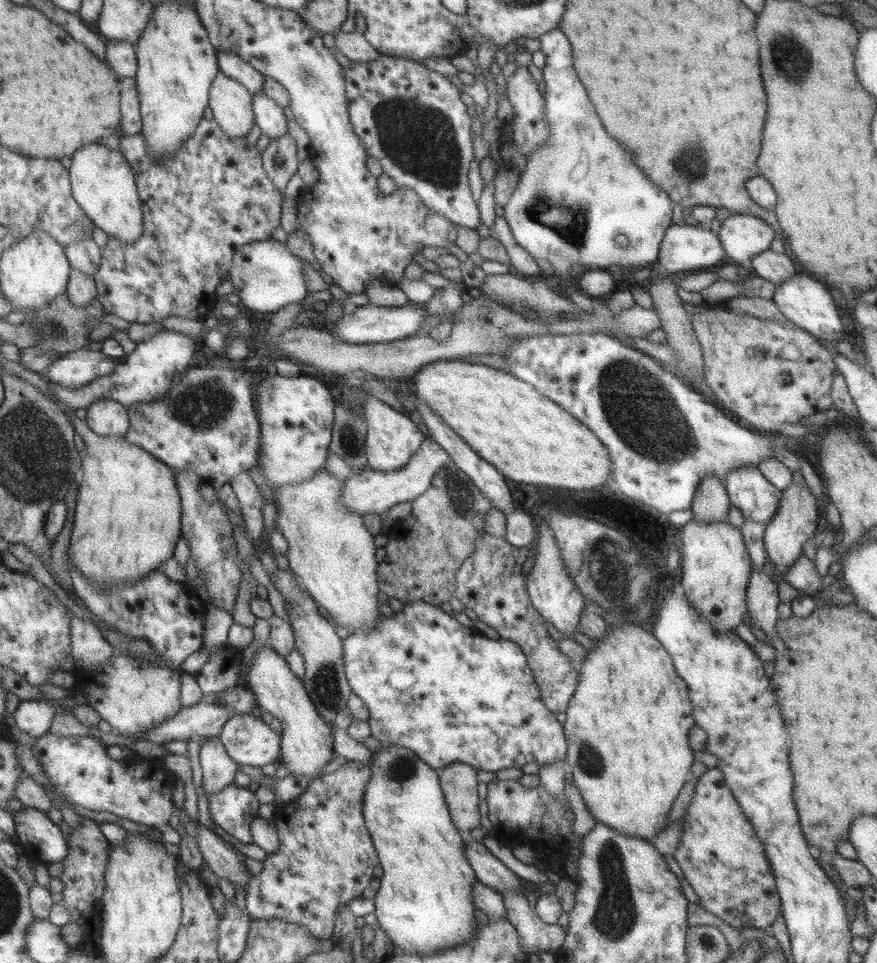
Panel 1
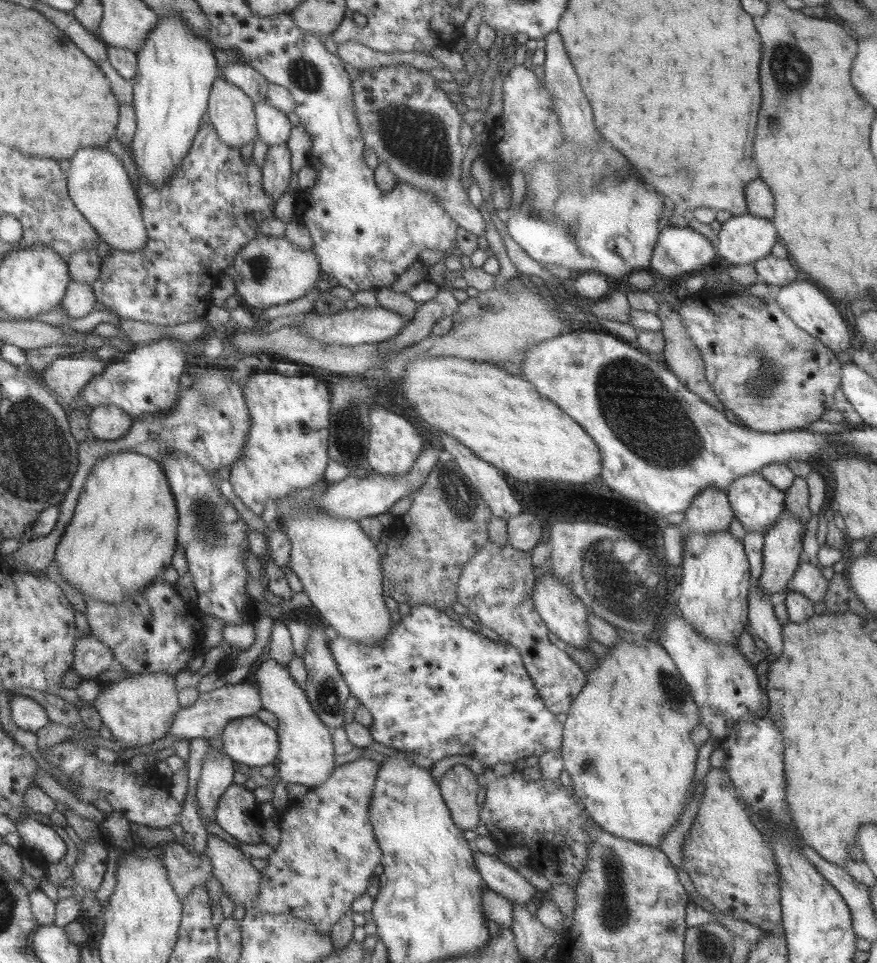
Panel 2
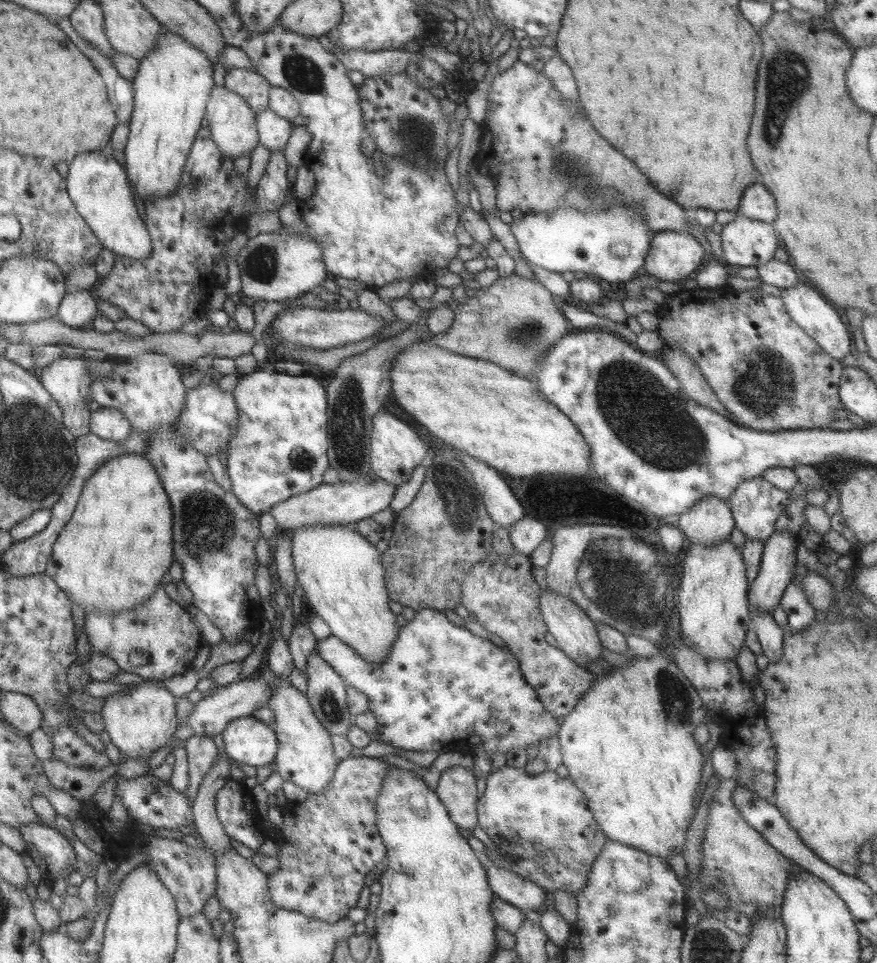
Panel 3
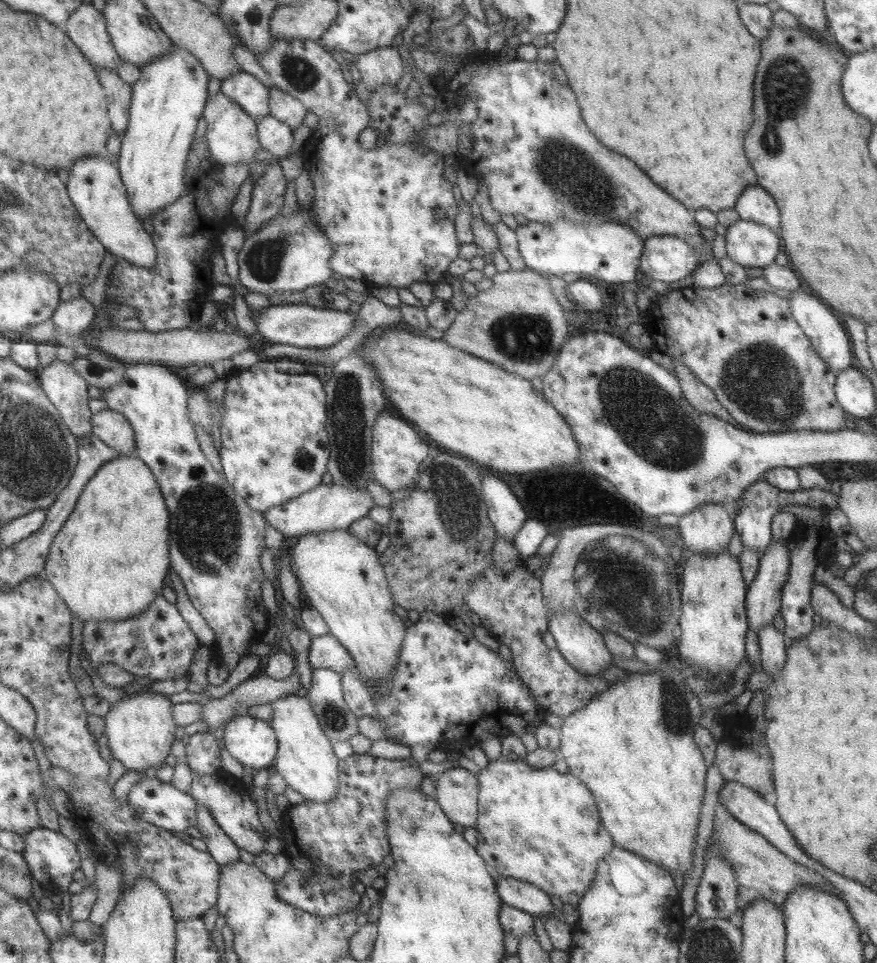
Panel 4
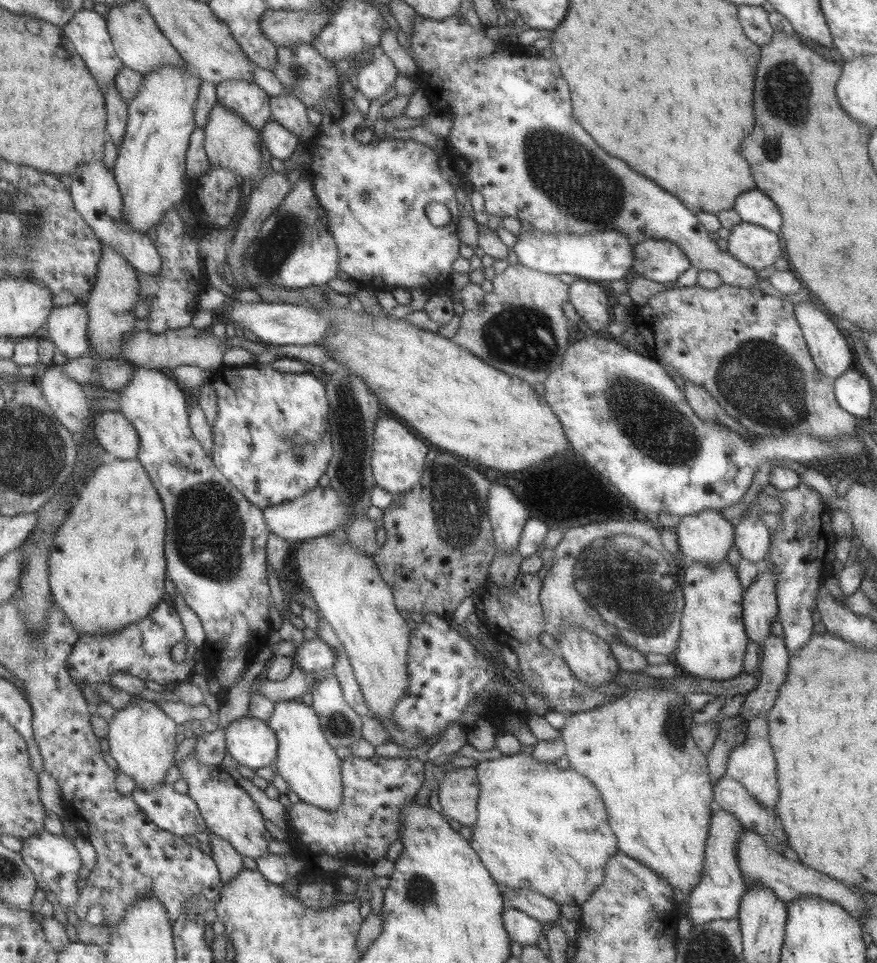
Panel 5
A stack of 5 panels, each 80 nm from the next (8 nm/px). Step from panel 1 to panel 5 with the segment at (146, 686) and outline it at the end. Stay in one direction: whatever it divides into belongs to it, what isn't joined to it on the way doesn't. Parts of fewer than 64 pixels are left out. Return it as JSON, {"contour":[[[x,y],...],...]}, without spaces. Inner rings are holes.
{"contour":[[[141,700],[117,709],[113,721],[107,724],[109,754],[115,767],[119,772],[130,776],[136,788],[155,788],[164,782],[167,770],[174,765],[175,732],[175,722],[156,706],[156,702]]]}

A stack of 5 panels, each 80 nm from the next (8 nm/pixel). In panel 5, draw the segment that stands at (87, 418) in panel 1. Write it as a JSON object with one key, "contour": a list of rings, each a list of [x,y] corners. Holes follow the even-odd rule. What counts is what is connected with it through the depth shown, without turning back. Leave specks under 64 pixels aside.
{"contour":[[[119,411],[95,414],[94,435],[104,452],[118,460],[134,460],[139,450],[139,437],[133,425]]]}

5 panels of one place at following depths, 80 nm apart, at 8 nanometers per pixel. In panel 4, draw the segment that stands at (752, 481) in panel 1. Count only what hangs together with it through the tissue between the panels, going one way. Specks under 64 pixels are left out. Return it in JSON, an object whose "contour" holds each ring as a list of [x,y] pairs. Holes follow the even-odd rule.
{"contour":[[[758,479],[750,484],[737,500],[737,502],[741,501],[741,507],[735,515],[731,516],[734,522],[734,532],[739,535],[742,548],[751,552],[758,552],[761,555],[773,542],[771,540],[771,528],[769,527],[771,517],[779,512],[779,507],[791,503],[795,504],[799,500],[801,500],[799,492],[782,491],[766,480]]]}

